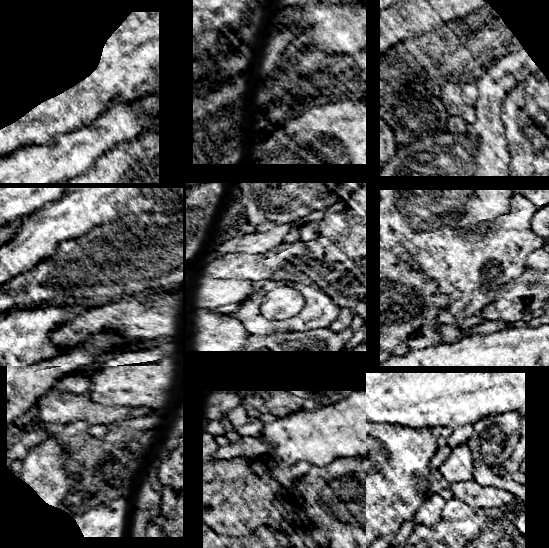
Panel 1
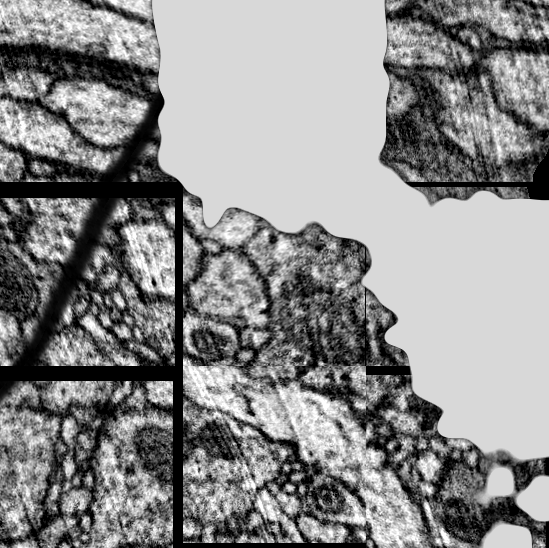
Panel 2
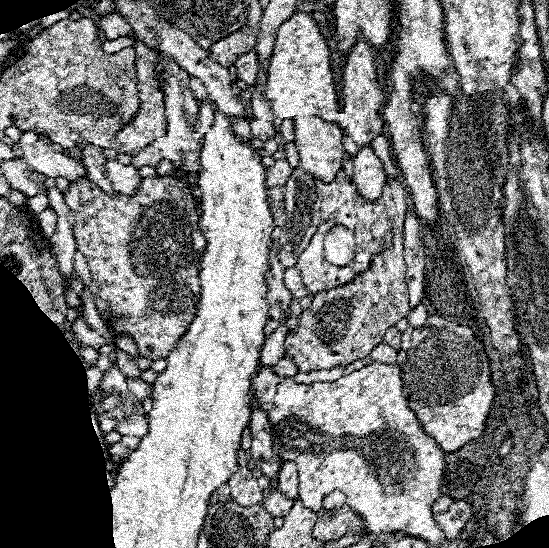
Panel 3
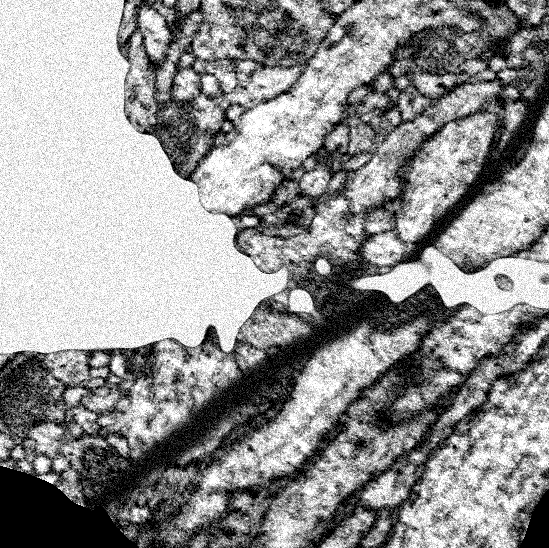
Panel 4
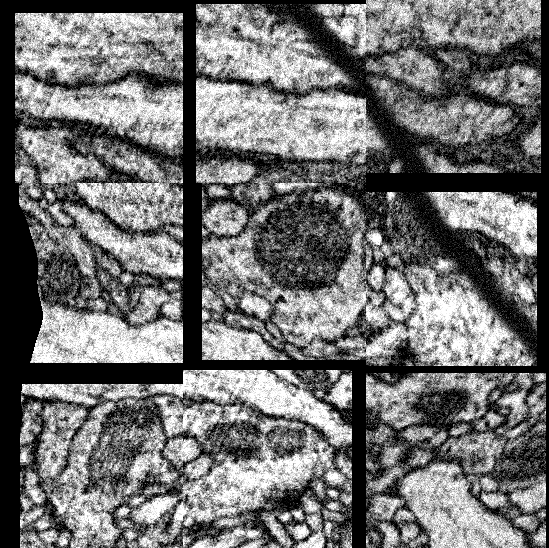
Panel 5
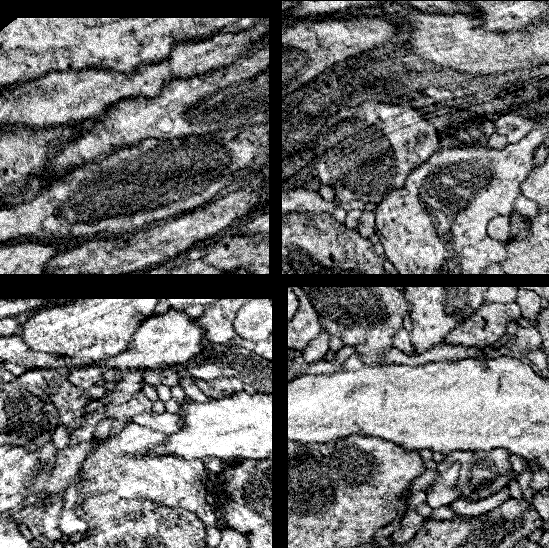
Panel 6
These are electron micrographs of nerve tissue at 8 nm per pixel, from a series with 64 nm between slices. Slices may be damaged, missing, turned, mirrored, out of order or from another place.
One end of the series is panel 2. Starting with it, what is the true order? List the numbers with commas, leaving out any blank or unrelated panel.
2, 1, 6, 3, 4, 5

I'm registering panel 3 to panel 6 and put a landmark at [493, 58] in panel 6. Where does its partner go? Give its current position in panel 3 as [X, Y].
[539, 497]

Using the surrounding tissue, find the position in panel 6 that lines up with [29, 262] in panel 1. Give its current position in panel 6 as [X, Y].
[47, 190]

